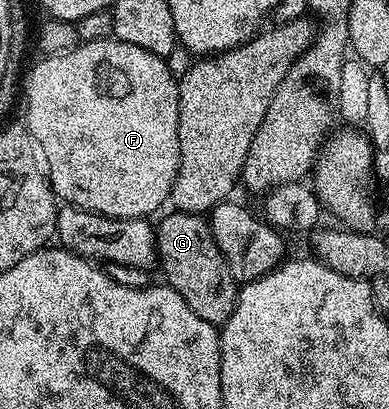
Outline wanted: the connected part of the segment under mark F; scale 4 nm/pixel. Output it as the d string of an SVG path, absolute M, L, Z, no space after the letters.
M101 40L100 42L88 42L87 44L79 42L73 50L65 52L59 56L48 56L39 59L39 64L30 72L30 77L25 77L24 94L26 90L26 120L24 119L25 127L28 129L33 143L36 145L37 151L40 153L41 159L44 161L44 171L49 179L50 187L54 189L54 195L59 201L65 202L67 205L76 208L86 208L89 212L99 212L102 216L111 216L112 218L128 218L129 220L140 220L143 218L153 217L153 212L161 206L162 203L167 203L170 200L170 192L174 188L176 182L176 174L180 166L180 134L178 133L178 80L173 72L170 71L165 59L156 54L152 54L148 50L140 50L140 46L132 46L123 40Z

